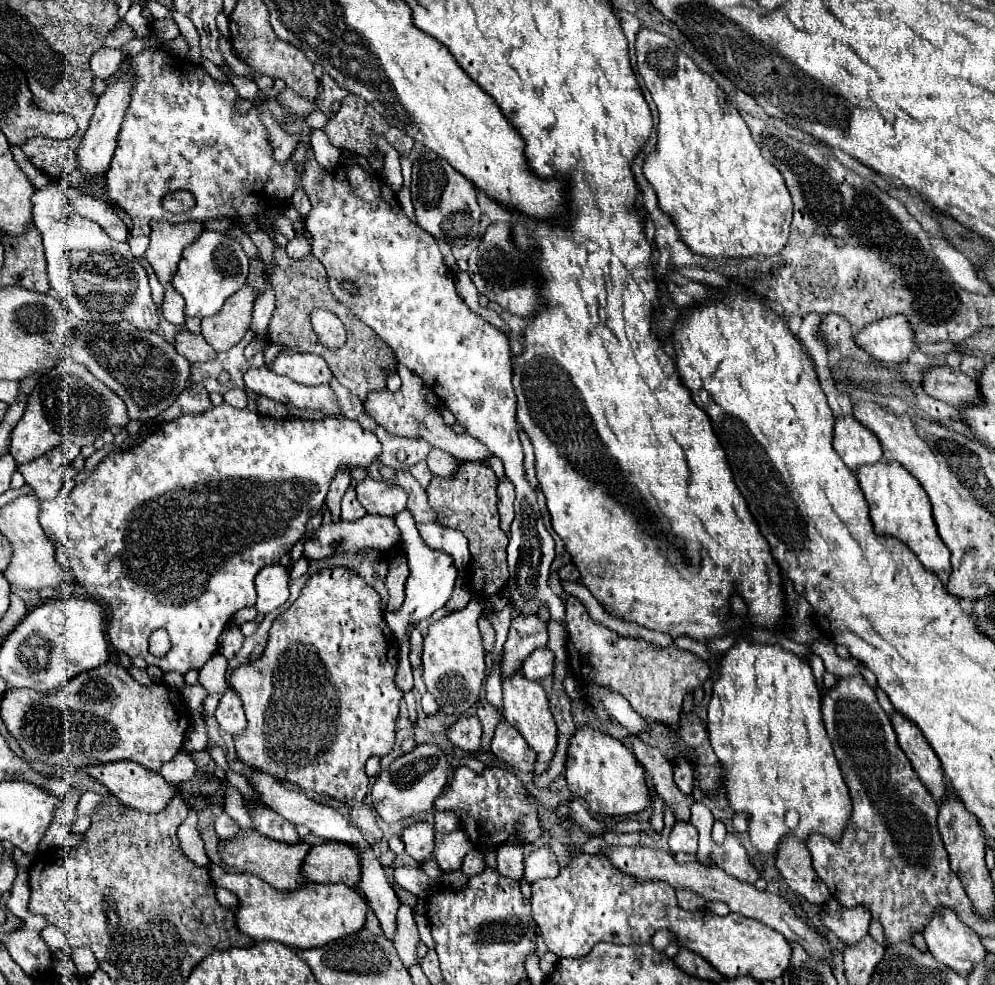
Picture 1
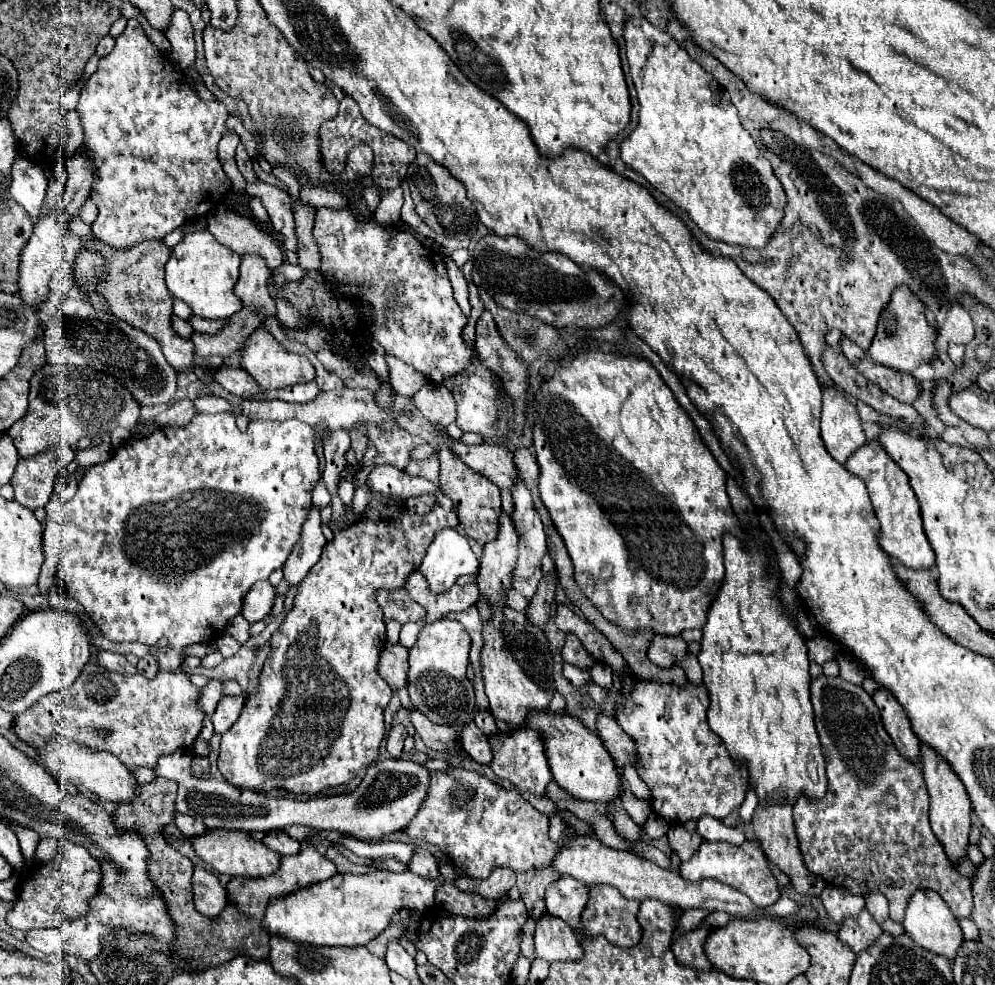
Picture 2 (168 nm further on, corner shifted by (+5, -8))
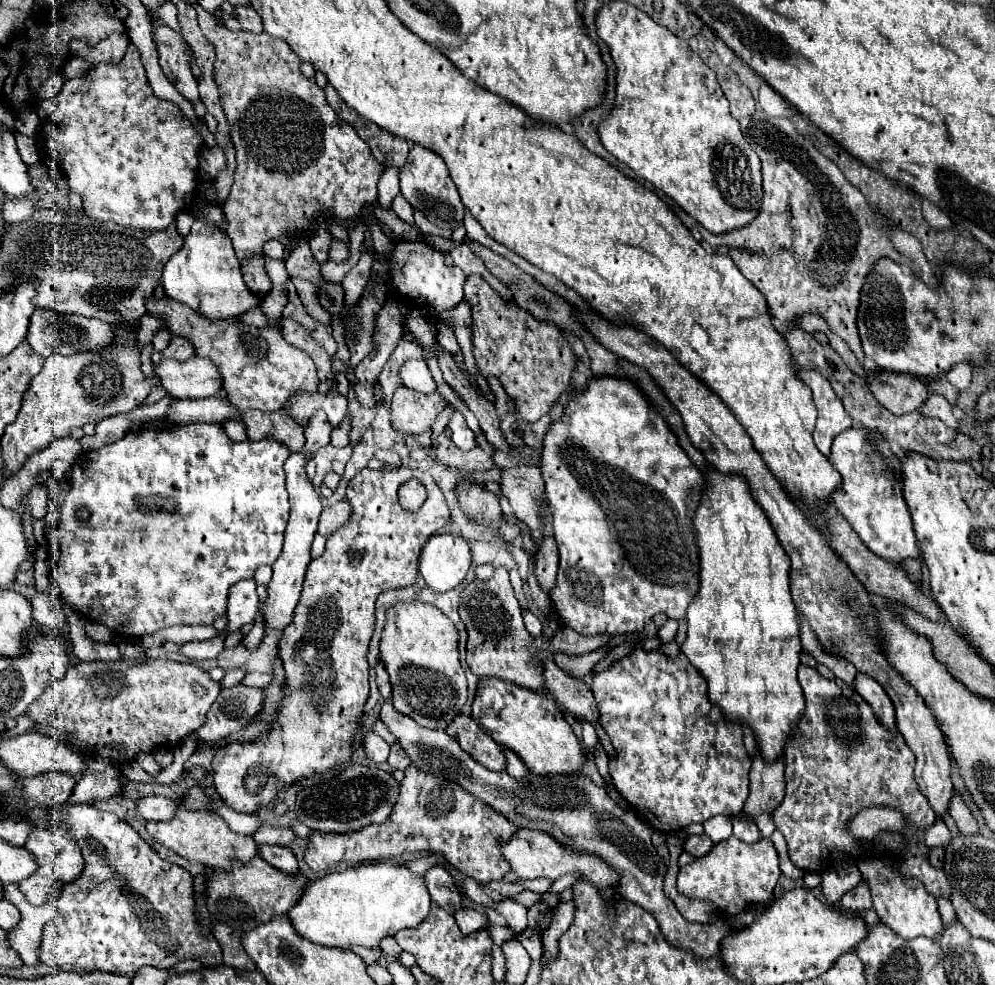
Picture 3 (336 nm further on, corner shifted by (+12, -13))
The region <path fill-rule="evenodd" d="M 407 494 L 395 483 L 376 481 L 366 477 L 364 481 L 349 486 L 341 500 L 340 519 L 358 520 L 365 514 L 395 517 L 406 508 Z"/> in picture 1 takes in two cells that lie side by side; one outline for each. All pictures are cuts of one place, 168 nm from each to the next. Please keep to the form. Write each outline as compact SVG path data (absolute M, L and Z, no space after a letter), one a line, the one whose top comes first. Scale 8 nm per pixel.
M366 477L355 484L356 497L367 514L395 517L406 508L407 494L395 483Z
M349 486L341 500L340 519L346 521L358 520L361 516L365 516L366 510L357 500L355 487Z

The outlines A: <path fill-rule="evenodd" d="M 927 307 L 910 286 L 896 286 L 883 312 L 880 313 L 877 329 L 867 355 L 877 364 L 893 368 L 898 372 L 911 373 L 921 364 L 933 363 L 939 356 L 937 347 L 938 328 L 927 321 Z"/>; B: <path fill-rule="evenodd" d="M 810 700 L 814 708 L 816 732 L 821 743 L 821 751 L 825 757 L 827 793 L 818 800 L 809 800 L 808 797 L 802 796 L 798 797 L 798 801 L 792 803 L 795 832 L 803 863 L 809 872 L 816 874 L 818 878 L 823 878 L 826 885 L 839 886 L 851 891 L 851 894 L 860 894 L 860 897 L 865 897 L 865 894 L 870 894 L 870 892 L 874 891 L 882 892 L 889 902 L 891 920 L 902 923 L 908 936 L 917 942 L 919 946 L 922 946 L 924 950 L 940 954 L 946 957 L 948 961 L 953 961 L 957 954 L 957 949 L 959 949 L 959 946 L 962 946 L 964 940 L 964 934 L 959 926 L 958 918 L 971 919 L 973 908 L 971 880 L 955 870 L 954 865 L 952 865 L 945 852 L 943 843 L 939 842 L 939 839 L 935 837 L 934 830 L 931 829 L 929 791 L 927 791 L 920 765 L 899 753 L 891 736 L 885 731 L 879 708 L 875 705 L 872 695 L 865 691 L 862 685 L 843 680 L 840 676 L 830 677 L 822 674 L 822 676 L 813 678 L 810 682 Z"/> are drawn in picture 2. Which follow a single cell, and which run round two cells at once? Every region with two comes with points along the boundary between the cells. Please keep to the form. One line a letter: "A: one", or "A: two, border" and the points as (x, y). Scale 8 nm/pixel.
A: one
B: two, border (957, 919), (932, 889), (918, 889), (907, 900), (902, 922)

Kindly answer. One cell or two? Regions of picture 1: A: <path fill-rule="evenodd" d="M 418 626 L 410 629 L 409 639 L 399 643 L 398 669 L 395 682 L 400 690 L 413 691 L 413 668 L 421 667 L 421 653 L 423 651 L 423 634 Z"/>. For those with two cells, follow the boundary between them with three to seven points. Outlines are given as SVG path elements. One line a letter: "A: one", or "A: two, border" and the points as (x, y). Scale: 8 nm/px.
A: two, border (409, 639), (408, 660), (412, 668)

